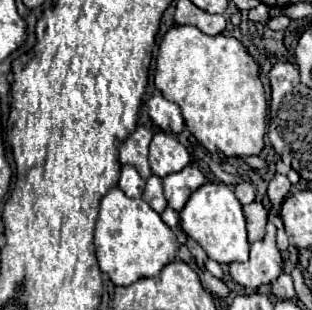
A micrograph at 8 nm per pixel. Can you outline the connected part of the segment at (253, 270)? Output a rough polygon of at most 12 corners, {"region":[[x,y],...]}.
{"region":[[276,227],[250,245],[246,263],[232,263],[230,277],[246,289],[268,285],[284,271]]}

